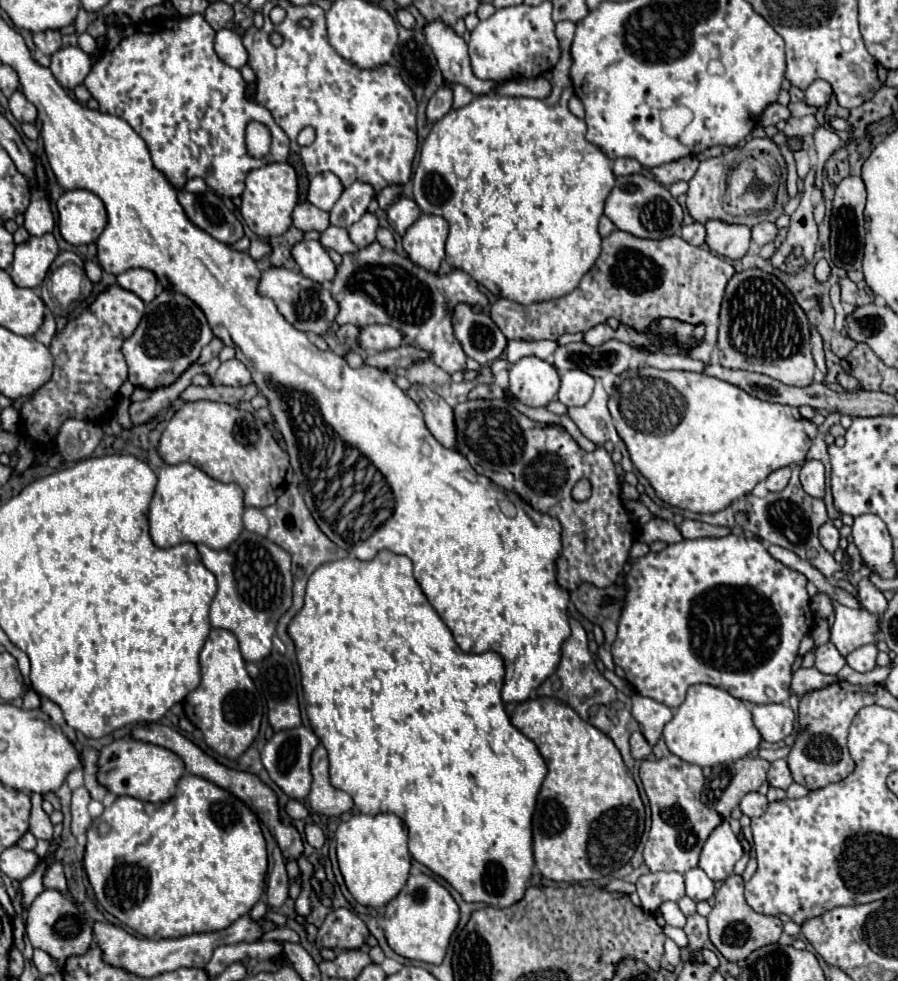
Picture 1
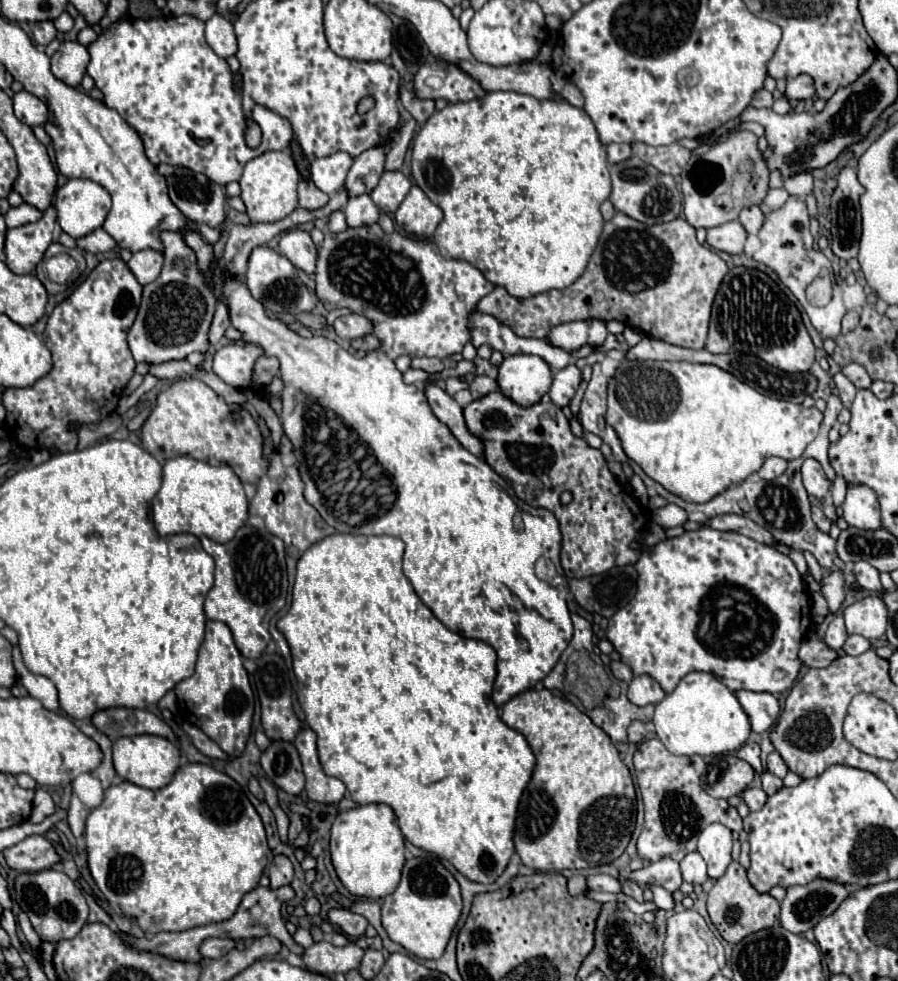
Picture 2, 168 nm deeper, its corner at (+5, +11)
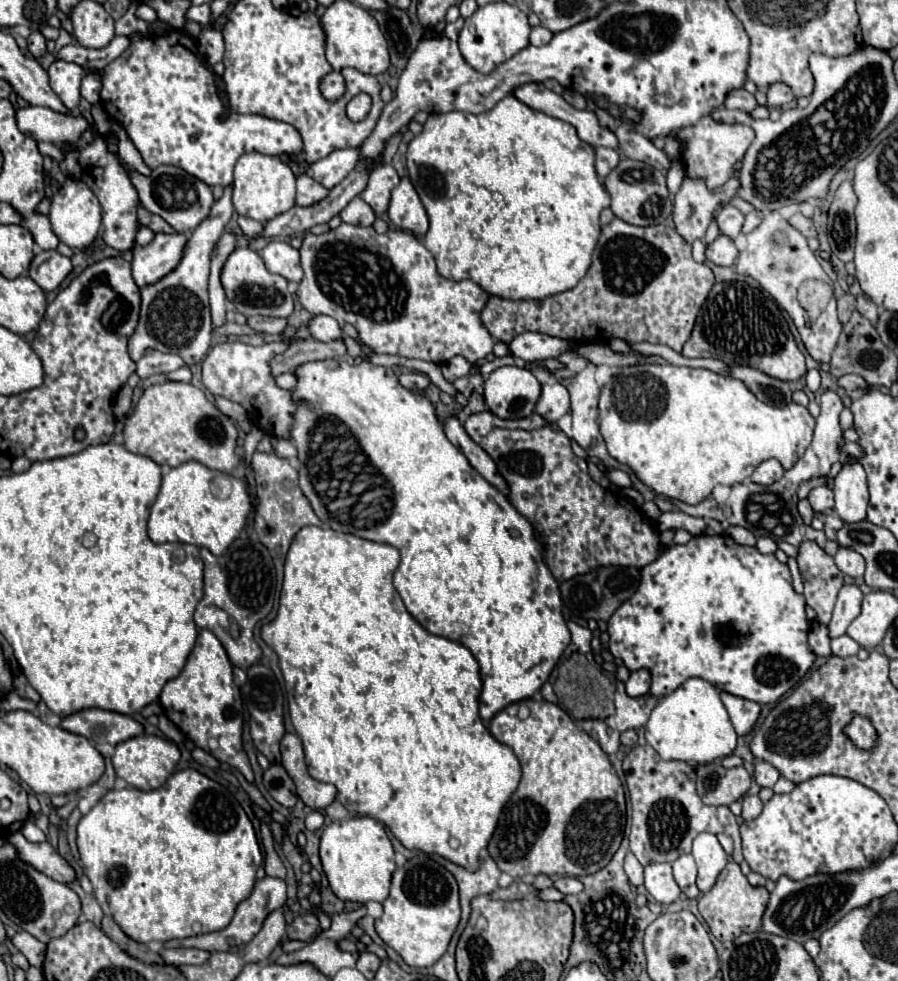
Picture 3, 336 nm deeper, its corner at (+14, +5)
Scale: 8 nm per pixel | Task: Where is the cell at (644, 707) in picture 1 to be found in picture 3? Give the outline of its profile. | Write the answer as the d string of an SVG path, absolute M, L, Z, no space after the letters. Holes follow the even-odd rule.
M646 669L632 671L630 679L626 681L626 693L630 697L644 697L650 693L650 673Z

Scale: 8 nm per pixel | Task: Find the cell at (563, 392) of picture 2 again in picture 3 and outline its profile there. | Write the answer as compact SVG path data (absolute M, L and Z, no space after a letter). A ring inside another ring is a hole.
M558 381L552 385L542 385L542 395L536 403L536 411L550 423L558 421L562 415L570 411L568 389Z

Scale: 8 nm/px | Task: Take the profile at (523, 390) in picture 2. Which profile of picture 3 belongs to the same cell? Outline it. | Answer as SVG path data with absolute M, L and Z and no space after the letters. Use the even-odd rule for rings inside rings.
M498 367L484 381L486 407L502 419L522 419L534 411L542 385L530 369Z

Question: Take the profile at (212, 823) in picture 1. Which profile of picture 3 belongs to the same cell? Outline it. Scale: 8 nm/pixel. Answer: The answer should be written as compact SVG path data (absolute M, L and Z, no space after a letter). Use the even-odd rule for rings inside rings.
M182 769L170 775L170 779L154 791L140 791L134 787L124 787L124 789L110 789L92 809L86 813L80 823L78 823L78 851L80 859L84 865L84 873L88 875L94 895L106 915L112 915L114 921L122 927L122 931L132 937L138 943L152 943L152 941L168 941L168 939L184 939L192 935L202 935L202 933L212 933L224 929L238 903L244 901L252 887L256 883L256 871L262 865L262 850L256 837L255 829L246 815L246 811L240 807L240 803L216 781L208 779L206 775L198 773L196 769Z

